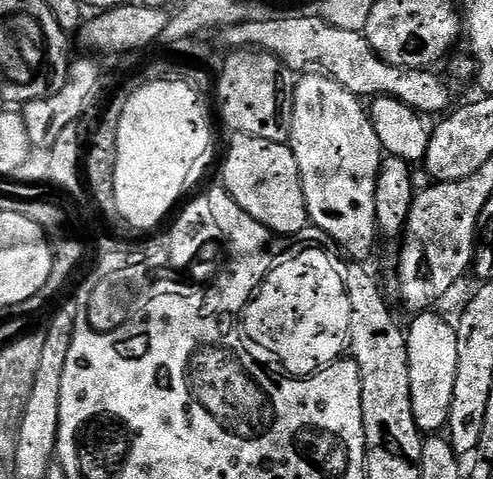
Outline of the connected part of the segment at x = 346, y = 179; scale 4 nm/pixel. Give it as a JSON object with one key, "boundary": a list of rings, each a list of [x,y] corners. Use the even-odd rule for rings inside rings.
{"boundary":[[[309,72],[298,78],[301,79],[292,87],[293,115],[287,145],[299,164],[303,200],[307,204],[310,223],[314,227],[317,225],[343,253],[350,254],[354,263],[368,263],[373,245],[379,239],[375,214],[376,178],[383,159],[379,136],[375,136],[369,111],[356,94],[347,92],[336,80],[320,72]]]}

